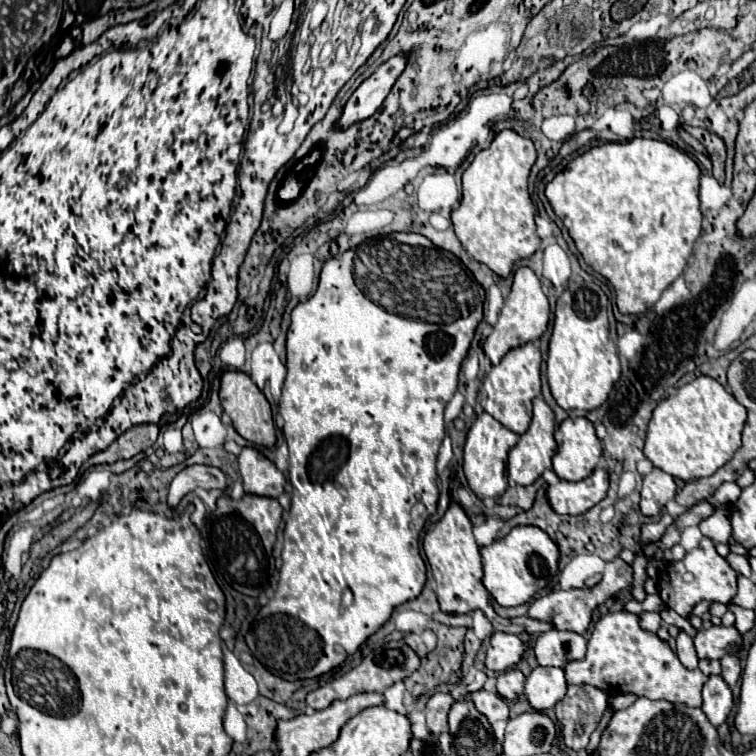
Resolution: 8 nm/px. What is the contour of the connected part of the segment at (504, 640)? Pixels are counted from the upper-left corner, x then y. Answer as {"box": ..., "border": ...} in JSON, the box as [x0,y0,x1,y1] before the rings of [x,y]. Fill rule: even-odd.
{"box":[486,632,524,672],"border":[[[494,632],[486,652],[486,668],[504,672],[514,668],[524,654],[524,644],[518,636],[506,632]]]}

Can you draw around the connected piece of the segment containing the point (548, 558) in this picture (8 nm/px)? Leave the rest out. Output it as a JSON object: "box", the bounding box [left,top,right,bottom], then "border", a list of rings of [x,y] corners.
{"box":[480,526,560,606],"border":[[[514,526],[506,536],[480,550],[484,586],[500,606],[520,606],[538,590],[546,588],[558,574],[560,550],[556,542],[536,526]]]}

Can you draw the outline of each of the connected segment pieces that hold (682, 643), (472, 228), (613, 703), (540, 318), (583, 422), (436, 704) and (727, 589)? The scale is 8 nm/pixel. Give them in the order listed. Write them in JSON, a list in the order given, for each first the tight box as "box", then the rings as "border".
[{"box":[676,632,698,668],"border":[[[680,632],[678,634],[676,646],[678,646],[676,652],[678,652],[680,662],[686,668],[698,668],[698,656],[696,656],[696,650],[694,650],[694,642],[692,642],[692,638],[686,632]]]},{"box":[452,130,540,278],"border":[[[502,130],[494,136],[488,148],[480,150],[472,164],[462,174],[462,200],[456,210],[452,210],[452,224],[462,248],[478,262],[486,264],[494,274],[506,278],[512,266],[520,258],[532,256],[540,248],[540,238],[536,234],[536,208],[528,194],[528,174],[536,162],[536,150],[532,140],[522,138],[514,130]]]},{"box":[608,694,636,712],"border":[[[614,694],[614,696],[608,698],[608,706],[612,708],[612,712],[616,712],[616,710],[622,710],[622,708],[628,708],[634,700],[636,700],[634,694]]]},{"box":[484,268,550,364],"border":[[[518,268],[514,274],[514,284],[510,290],[510,296],[504,300],[504,308],[498,316],[498,322],[494,324],[490,336],[484,342],[484,352],[490,358],[492,364],[498,364],[504,354],[512,348],[518,348],[530,340],[538,340],[550,322],[550,304],[546,294],[542,292],[542,284],[538,276],[530,268]]]},{"box":[552,416,602,482],"border":[[[568,416],[556,430],[556,442],[558,454],[552,458],[552,468],[558,478],[578,482],[594,472],[602,456],[602,442],[588,418]]]},{"box":[426,692,454,734],"border":[[[436,692],[434,696],[430,696],[430,700],[426,702],[426,722],[430,732],[434,734],[442,734],[448,730],[448,710],[452,706],[454,698],[448,692]]]},{"box":[658,538,738,618],"border":[[[702,538],[700,546],[688,552],[680,562],[668,564],[666,570],[658,578],[658,594],[664,602],[664,606],[676,610],[680,616],[688,618],[692,608],[700,600],[708,602],[722,602],[728,604],[736,596],[736,578],[738,574],[730,568],[730,564],[716,552],[710,538]]]}]

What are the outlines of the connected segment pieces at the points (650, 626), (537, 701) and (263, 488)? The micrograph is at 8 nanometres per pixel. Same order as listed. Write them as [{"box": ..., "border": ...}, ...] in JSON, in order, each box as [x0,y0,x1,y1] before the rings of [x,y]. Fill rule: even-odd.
[{"box":[640,612,662,632],"border":[[[644,612],[644,614],[640,614],[640,626],[644,630],[656,632],[660,628],[660,624],[662,624],[662,618],[660,618],[658,612]]]},{"box":[526,666,566,710],"border":[[[536,666],[526,678],[526,698],[534,710],[554,708],[566,694],[566,680],[562,668]]]},{"box":[238,446,284,498],"border":[[[246,446],[238,456],[238,468],[244,478],[246,494],[278,498],[284,492],[284,474],[256,448]]]}]

